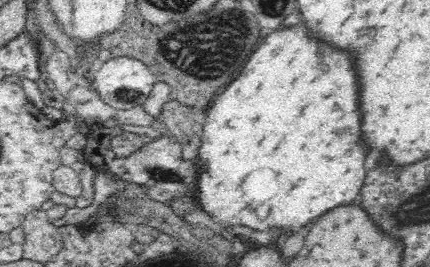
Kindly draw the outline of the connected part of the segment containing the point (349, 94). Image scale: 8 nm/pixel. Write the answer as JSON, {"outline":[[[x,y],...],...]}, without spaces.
{"outline":[[[303,28],[273,31],[269,38],[265,38],[263,44],[259,44],[255,48],[251,58],[243,66],[241,74],[221,94],[217,92],[204,110],[207,114],[207,120],[203,126],[203,134],[199,137],[201,138],[199,140],[201,148],[198,148],[198,155],[194,161],[196,165],[196,188],[192,197],[196,207],[207,212],[209,218],[213,222],[217,222],[217,226],[221,230],[233,230],[235,226],[245,226],[245,228],[251,228],[255,232],[277,230],[281,236],[293,236],[299,230],[303,230],[307,224],[317,220],[319,216],[327,214],[329,210],[353,204],[355,198],[359,196],[359,190],[365,182],[365,172],[363,172],[365,150],[361,146],[361,132],[359,132],[355,74],[353,74],[353,68],[349,64],[349,56],[337,54],[335,50],[325,50],[325,46],[315,46],[313,42],[307,40],[307,34]]]}

